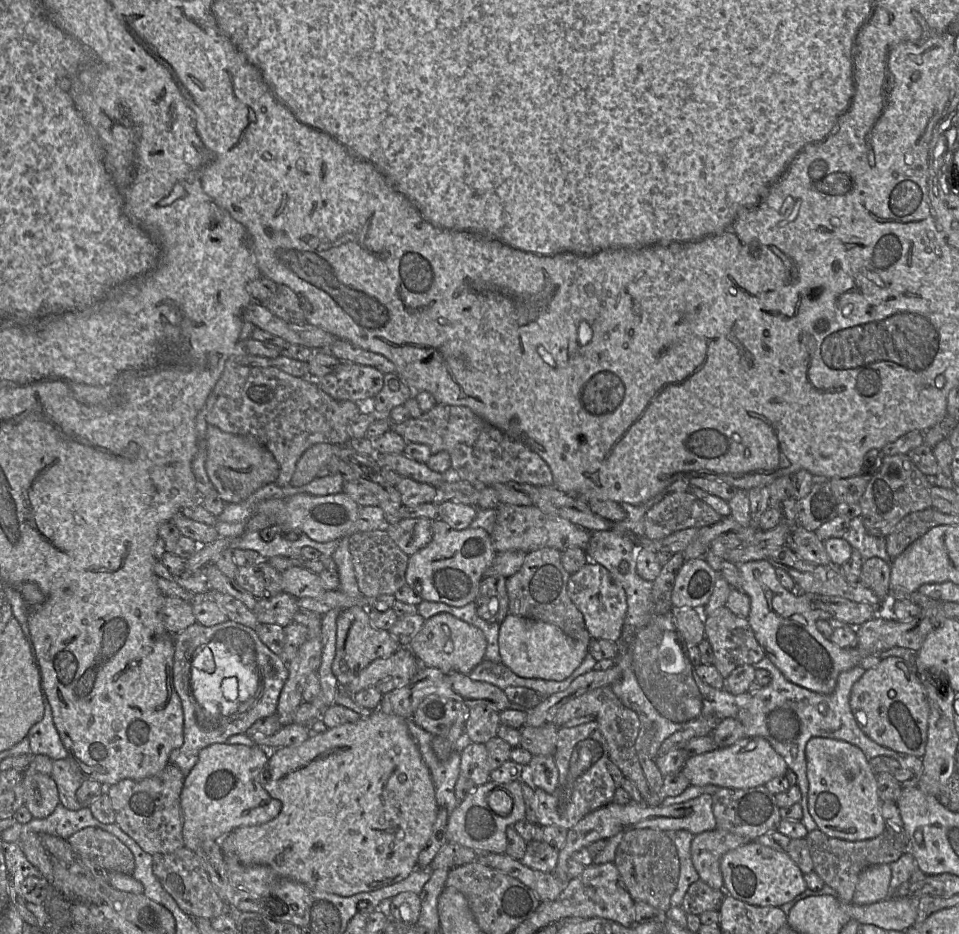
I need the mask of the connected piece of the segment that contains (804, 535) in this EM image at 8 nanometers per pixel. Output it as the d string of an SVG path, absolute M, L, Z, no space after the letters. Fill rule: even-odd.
M800 525L792 529L788 536L788 546L803 560L818 564L831 564L829 555L814 531L808 531Z

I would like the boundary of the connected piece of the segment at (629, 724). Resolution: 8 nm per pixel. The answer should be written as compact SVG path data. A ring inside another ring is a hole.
M605 686L568 701L557 712L554 724L561 728L568 721L583 716L594 717L607 743L610 760L620 769L626 778L635 783L644 798L648 797L651 790L635 749L635 742L640 729L640 720L636 712L622 704L612 691L611 686Z

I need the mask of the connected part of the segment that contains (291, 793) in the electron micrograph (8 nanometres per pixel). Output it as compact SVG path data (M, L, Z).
M377 709L354 723L345 723L322 733L312 733L306 741L298 745L270 750L269 753L263 787L272 798L281 801L281 811L274 819L266 823L237 828L224 836L219 842L223 855L236 855L244 865L269 866L279 876L300 882L312 892L326 892L343 897L395 884L417 869L418 856L429 841L439 806L429 768L409 733L405 718Z

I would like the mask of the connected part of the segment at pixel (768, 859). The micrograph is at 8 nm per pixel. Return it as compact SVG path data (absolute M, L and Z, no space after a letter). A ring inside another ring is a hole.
M751 841L727 852L720 862L724 891L751 905L781 907L808 889L804 874L785 851Z

